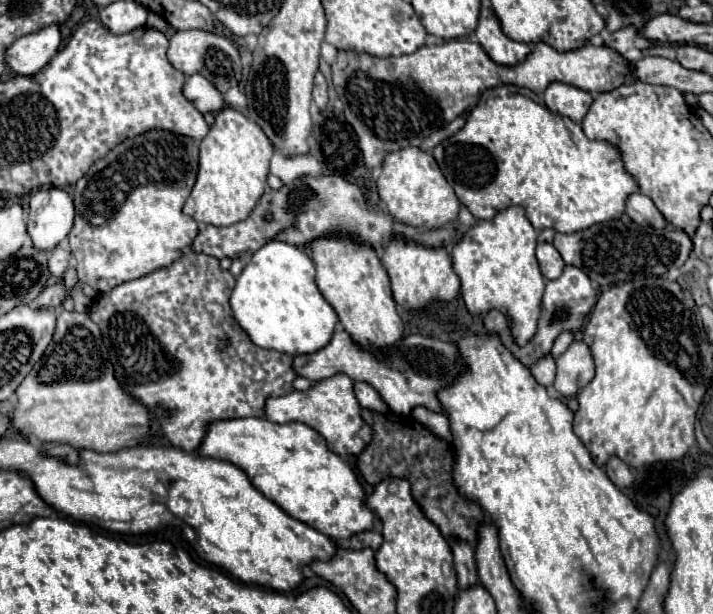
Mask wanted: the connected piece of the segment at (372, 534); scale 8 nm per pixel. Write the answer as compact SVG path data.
M367 531L367 533L361 533L359 535L359 539L363 541L363 545L365 547L371 547L373 551L377 551L379 547L381 547L381 543L383 543L383 537L381 537L381 533L379 531Z

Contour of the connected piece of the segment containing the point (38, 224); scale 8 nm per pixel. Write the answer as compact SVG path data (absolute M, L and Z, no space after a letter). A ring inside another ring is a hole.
M59 187L39 189L31 197L27 231L33 245L41 251L51 251L61 239L65 239L73 227L75 207L67 191Z

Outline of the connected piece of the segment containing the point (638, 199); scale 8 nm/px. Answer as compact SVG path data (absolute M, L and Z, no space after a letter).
M633 193L627 199L627 215L643 227L653 227L653 229L665 229L667 227L665 217L659 213L655 203L643 193Z

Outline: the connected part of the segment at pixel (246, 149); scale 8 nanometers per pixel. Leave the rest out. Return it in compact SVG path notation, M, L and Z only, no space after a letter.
M227 107L215 117L215 125L201 141L199 173L183 211L203 225L233 225L249 217L265 191L269 175L271 141L247 115Z

